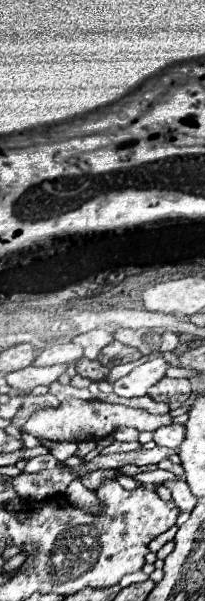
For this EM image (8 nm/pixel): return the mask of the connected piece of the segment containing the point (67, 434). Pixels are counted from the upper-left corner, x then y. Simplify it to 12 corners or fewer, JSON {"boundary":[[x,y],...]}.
{"boundary":[[68,397],[22,431],[48,441],[96,441],[118,427],[156,431],[172,415]]}

